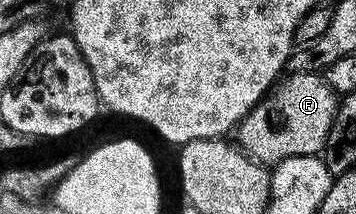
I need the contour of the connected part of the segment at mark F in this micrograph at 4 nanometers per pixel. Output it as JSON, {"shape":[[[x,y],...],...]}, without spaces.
{"shape":[[[289,73],[240,121],[235,141],[255,162],[278,164],[290,156],[319,155],[334,124],[338,95],[320,74]]]}

